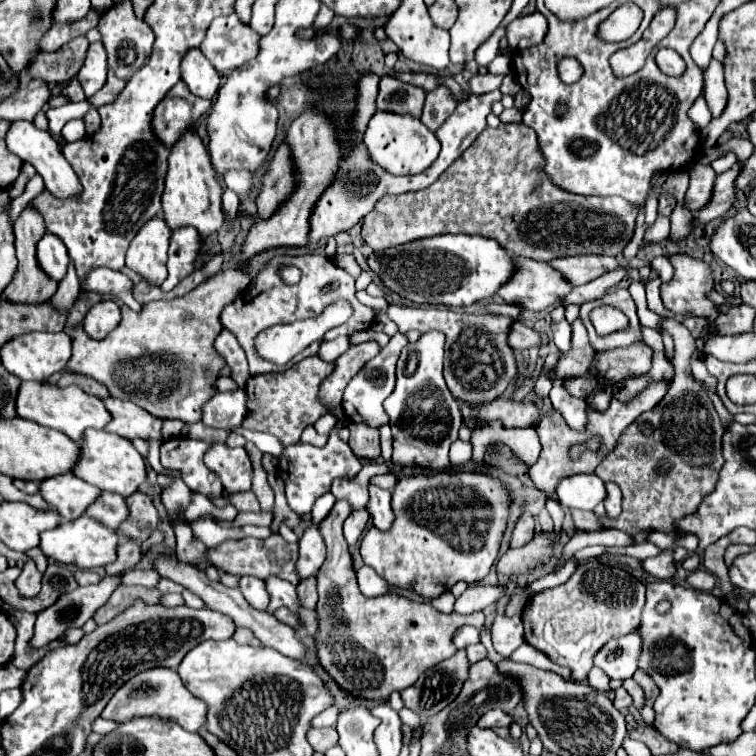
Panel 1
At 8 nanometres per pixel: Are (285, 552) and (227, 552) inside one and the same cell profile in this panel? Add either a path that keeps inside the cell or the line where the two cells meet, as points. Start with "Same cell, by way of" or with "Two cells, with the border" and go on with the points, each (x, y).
Same cell, by way of (256, 554)

